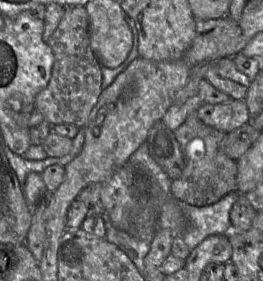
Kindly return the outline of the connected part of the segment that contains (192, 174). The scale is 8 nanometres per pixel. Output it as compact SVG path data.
M195 111L174 131L174 134L185 161L180 178L171 182L170 190L175 199L192 206L203 207L215 204L224 196L237 192L237 161L220 149L226 133L204 124Z

